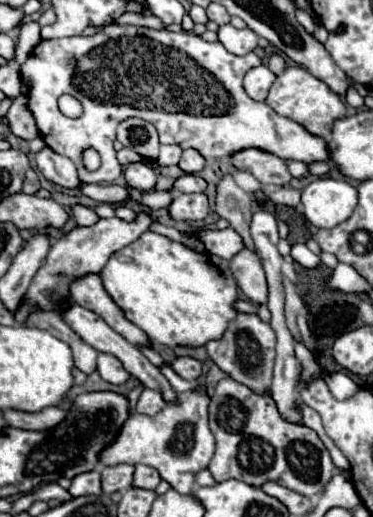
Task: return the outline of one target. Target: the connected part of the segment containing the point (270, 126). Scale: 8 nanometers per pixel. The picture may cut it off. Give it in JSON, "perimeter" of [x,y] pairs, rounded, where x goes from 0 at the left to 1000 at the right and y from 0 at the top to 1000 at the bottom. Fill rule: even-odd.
{"perimeter":[[[290,48],[263,56],[247,72],[166,72],[166,75],[113,75],[80,103],[80,110],[59,122],[54,137],[64,153],[80,161],[75,176],[75,211],[86,215],[97,242],[134,288],[161,300],[177,300],[198,311],[214,335],[220,354],[306,354],[327,323],[311,315],[311,246],[322,234],[343,226],[386,226],[402,234],[429,261],[429,277],[466,277],[488,288],[525,288],[542,304],[617,304],[649,288],[702,288],[735,296],[772,311],[810,311],[820,319],[842,311],[885,311],[879,277],[826,257],[804,238],[751,226],[713,199],[692,199],[670,191],[649,168],[654,145],[697,126],[697,110],[686,103],[665,106],[622,106],[601,95],[595,83],[558,83],[520,64],[461,64],[461,60],[418,60],[397,52],[354,52],[354,48]],[[198,87],[214,95],[236,95],[231,106],[188,106]],[[188,180],[225,203],[225,219],[209,230],[182,230],[155,211],[155,188]],[[231,288],[252,288],[273,304],[273,319],[257,331],[236,331],[220,315],[220,296]]]}

